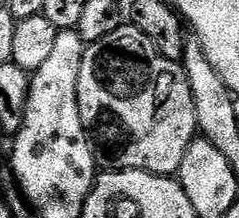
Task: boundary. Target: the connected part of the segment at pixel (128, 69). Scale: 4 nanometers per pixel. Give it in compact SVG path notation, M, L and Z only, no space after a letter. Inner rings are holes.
M130 25L118 27L113 33L109 33L109 37L101 37L101 41L86 44L81 61L81 73L77 77L77 101L79 102L81 121L88 136L98 146L100 143L101 146L107 147L107 151L101 151L101 149L95 151L95 162L100 168L108 171L148 171L150 175L174 176L179 170L181 161L185 161L185 153L189 149L189 145L197 137L199 129L197 109L193 105L193 89L189 89L189 77L185 73L182 62L165 57L157 49L157 45L153 45L153 41L149 41L149 37L145 37L145 33L141 33L136 27Z

